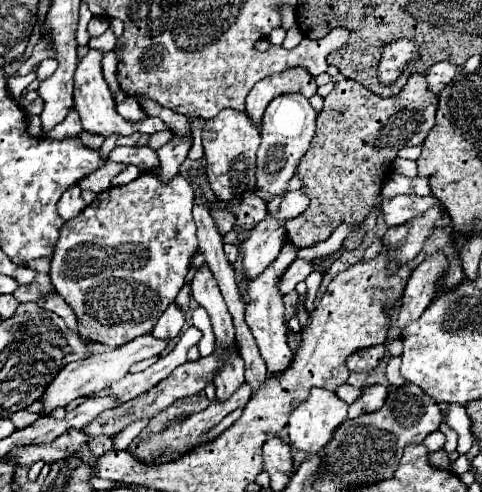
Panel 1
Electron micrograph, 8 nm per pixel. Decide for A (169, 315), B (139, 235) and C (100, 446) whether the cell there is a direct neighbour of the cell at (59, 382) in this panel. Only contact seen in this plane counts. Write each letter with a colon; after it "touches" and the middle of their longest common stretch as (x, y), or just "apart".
A: touches (159, 338)
B: touches (129, 341)
C: apart

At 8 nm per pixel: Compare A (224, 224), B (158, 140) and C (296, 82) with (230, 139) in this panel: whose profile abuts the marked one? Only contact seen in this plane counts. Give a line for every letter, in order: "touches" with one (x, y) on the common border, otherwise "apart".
A: touches (228, 211)
B: apart
C: touches (251, 120)

